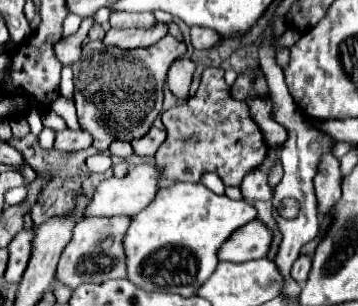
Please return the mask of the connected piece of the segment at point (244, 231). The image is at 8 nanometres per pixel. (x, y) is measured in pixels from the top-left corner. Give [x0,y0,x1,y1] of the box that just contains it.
[219,219,273,263]

